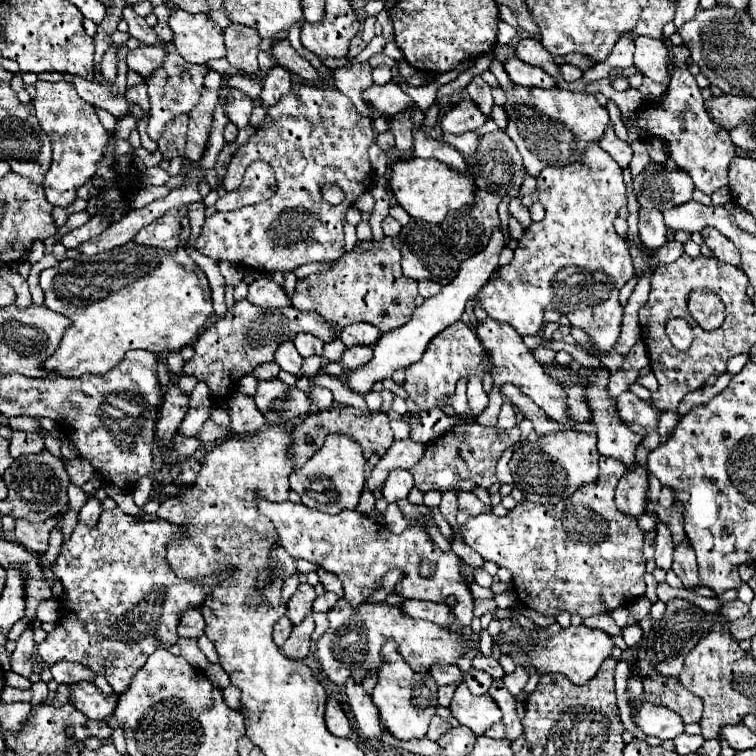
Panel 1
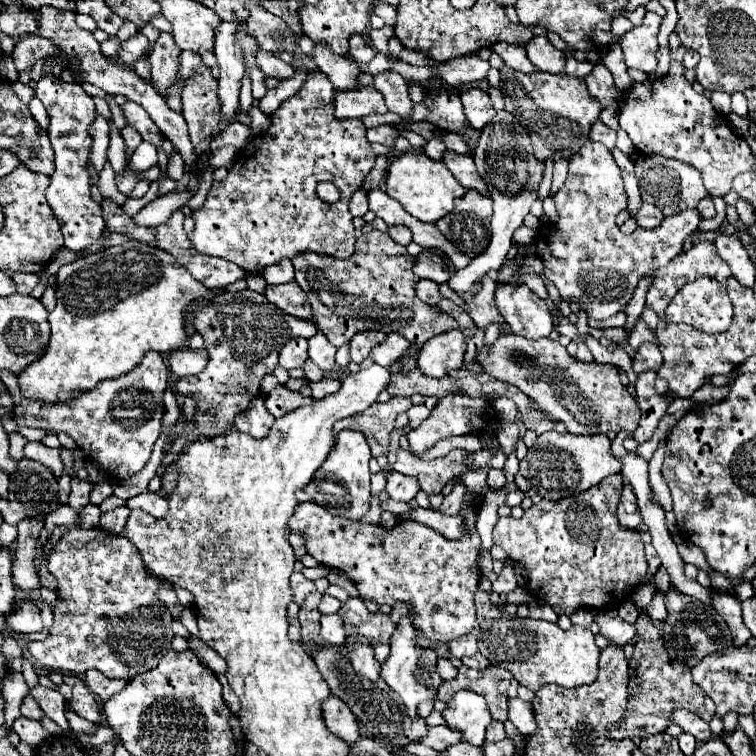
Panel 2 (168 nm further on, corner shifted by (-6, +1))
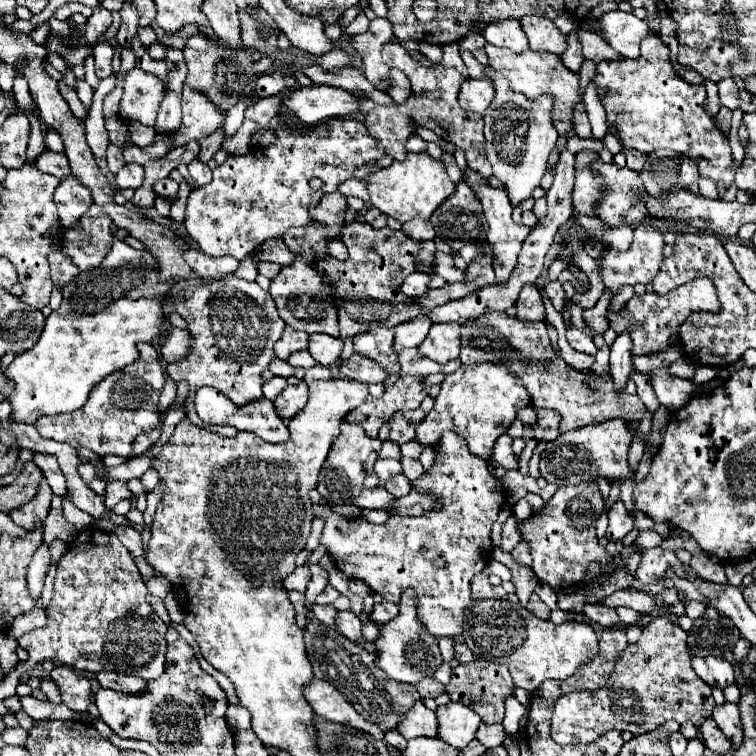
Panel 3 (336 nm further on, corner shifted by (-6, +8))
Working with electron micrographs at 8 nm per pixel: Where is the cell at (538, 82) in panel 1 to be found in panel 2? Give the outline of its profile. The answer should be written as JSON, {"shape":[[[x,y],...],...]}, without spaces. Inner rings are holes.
{"shape":[[[498,43],[498,45],[492,45],[490,47],[494,53],[498,53],[502,59],[504,59],[504,63],[508,65],[508,67],[512,67],[512,69],[518,69],[518,71],[524,71],[524,73],[532,73],[532,71],[536,71],[536,67],[530,63],[530,59],[526,57],[526,51],[524,51],[524,47],[520,47],[520,45],[512,45],[512,43]]]}

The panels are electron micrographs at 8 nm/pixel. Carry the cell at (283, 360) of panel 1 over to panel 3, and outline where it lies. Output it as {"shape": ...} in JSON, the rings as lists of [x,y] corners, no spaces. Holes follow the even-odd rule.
{"shape":[[[286,328],[282,338],[276,342],[274,352],[280,360],[288,360],[290,354],[298,352],[298,350],[308,350],[308,334],[300,332],[300,330],[290,330]]]}

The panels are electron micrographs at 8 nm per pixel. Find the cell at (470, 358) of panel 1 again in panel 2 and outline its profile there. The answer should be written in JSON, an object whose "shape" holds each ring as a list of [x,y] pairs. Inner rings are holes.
{"shape":[[[458,329],[442,333],[422,345],[422,351],[418,353],[418,369],[428,377],[444,377],[462,367],[464,351],[466,341]]]}

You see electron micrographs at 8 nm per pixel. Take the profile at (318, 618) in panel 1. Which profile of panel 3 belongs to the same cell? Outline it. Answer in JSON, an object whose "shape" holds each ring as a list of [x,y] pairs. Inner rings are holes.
{"shape":[[[314,606],[312,612],[314,612],[314,616],[316,616],[322,624],[326,624],[326,626],[334,626],[334,622],[336,622],[336,614],[338,614],[338,610],[336,610],[334,606]]]}

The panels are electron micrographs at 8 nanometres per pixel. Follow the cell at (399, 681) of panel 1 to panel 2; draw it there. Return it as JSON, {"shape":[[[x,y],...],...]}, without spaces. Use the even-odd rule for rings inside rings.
{"shape":[[[406,617],[400,619],[400,623],[396,625],[396,631],[390,637],[392,651],[390,651],[388,659],[384,661],[382,673],[380,673],[380,677],[388,683],[388,687],[402,697],[404,705],[408,707],[408,715],[410,717],[418,715],[416,713],[418,703],[422,703],[424,699],[436,699],[438,687],[442,685],[442,679],[438,675],[438,671],[436,671],[438,655],[434,653],[432,647],[420,647],[420,645],[416,645],[414,639],[416,639],[416,629],[414,629],[412,621],[406,619]]]}

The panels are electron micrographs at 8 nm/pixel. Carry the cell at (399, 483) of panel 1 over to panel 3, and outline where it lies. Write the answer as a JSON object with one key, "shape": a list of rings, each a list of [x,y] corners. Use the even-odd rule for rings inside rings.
{"shape":[[[396,474],[396,476],[392,476],[392,478],[388,478],[386,480],[386,490],[390,492],[390,494],[394,494],[394,496],[406,496],[408,492],[410,492],[410,480],[404,476],[404,474]]]}

